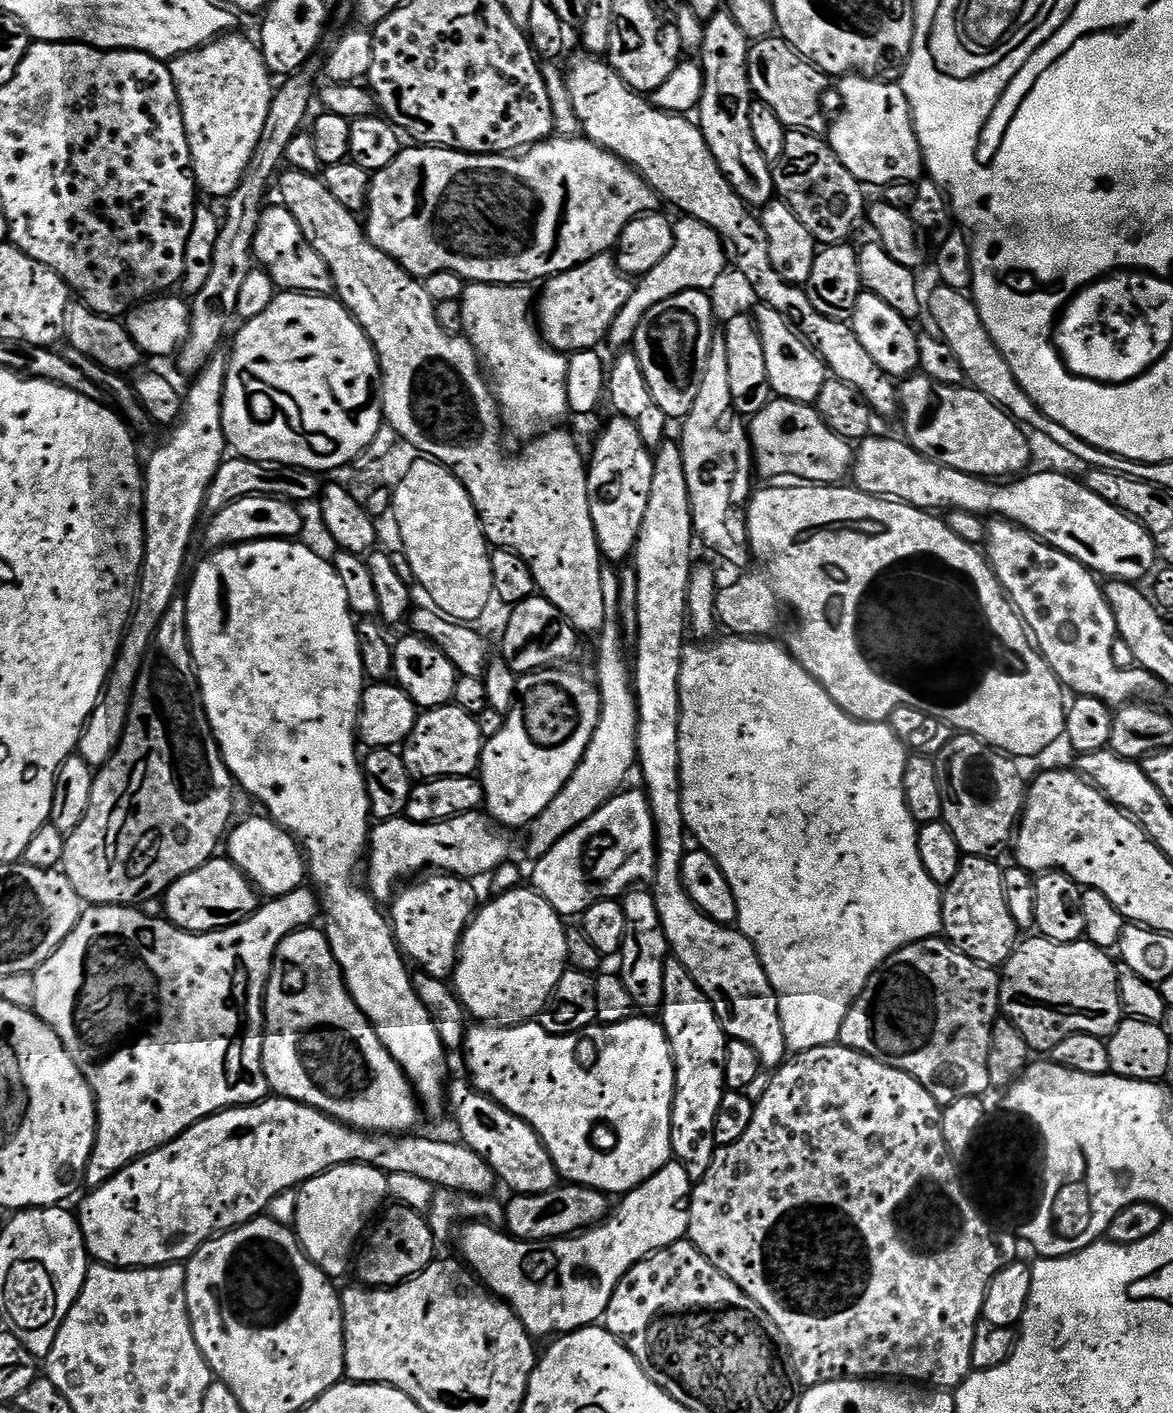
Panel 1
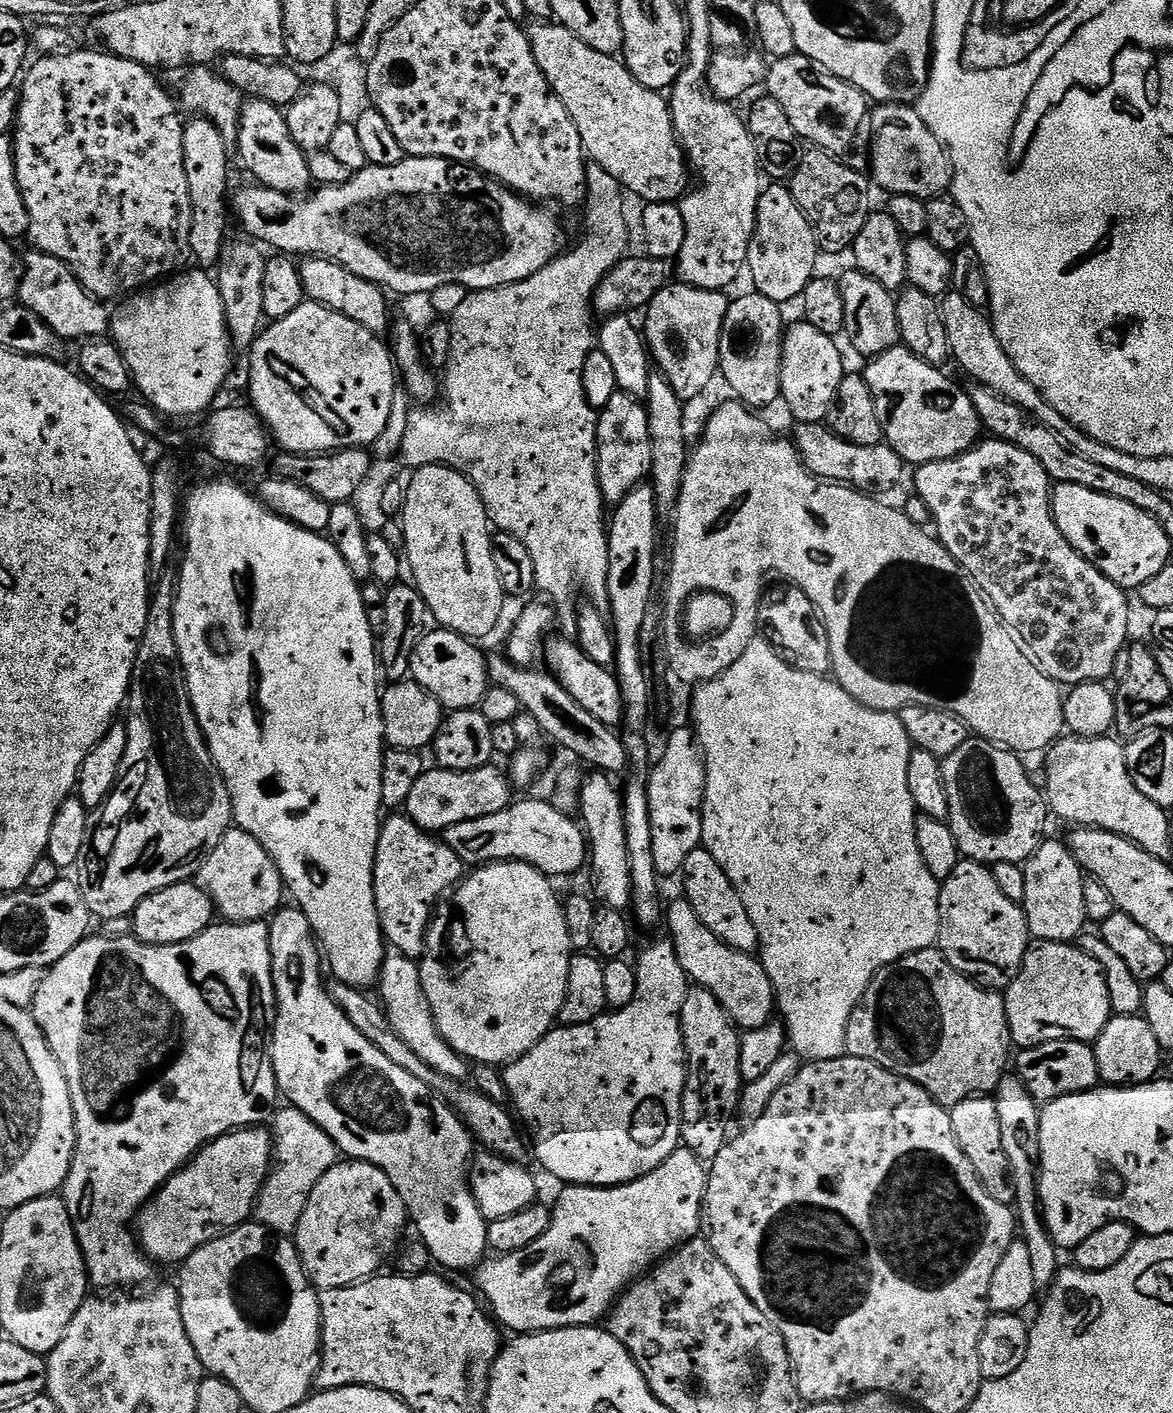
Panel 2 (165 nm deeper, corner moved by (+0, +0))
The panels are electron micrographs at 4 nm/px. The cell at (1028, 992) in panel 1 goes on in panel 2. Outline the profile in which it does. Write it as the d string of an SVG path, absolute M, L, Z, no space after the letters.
M1045 940L1029 943L1020 972L1012 979L1003 997L1008 1032L1012 1036L1013 1045L1020 1050L1055 1040L1094 1042L1114 1015L1102 966L1098 966L1098 962L1094 962L1094 958L1090 958L1090 954L1086 954L1075 943L1059 944Z

